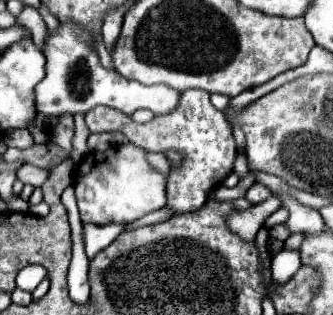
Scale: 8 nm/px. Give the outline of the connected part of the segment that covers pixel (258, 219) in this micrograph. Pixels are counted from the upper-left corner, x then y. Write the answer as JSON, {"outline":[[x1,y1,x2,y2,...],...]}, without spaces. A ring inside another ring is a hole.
{"outline":[[270,197,262,203,252,205,246,211,232,211,230,215,226,215,226,225,242,241,252,243,252,241,256,241,256,235,258,235,260,227,264,225,266,217,272,215,276,209,280,209,280,201,276,197]]}

